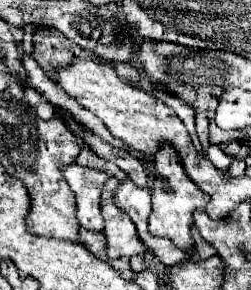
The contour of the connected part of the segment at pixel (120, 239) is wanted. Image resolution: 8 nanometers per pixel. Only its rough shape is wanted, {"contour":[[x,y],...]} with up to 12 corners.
{"contour":[[118,178],[102,190],[110,258],[144,254],[134,222],[114,206]]}

